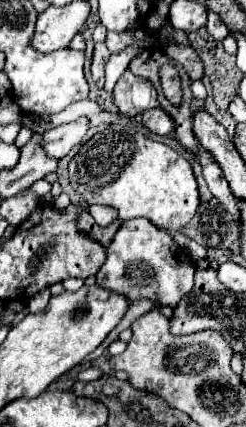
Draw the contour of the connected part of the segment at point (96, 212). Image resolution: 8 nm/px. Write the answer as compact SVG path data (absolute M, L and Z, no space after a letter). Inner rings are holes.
M92 205L88 211L90 211L90 215L94 217L94 221L96 221L100 227L106 227L106 225L110 225L110 223L114 223L114 221L118 219L118 213L109 206Z

